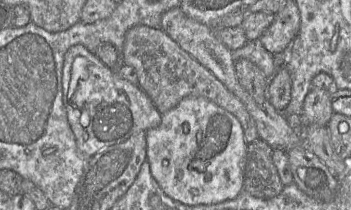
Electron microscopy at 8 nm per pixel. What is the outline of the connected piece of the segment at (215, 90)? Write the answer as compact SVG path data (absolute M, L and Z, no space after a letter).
M137 25L125 34L123 63L132 66L138 77L138 86L164 114L187 97L204 97L233 114L240 122L247 144L259 139L254 119L245 105L208 69L184 51L161 28Z

